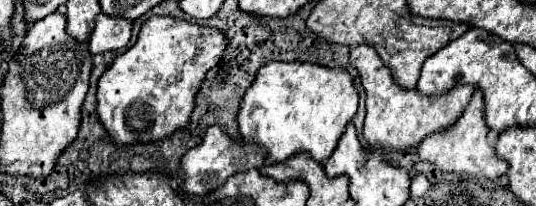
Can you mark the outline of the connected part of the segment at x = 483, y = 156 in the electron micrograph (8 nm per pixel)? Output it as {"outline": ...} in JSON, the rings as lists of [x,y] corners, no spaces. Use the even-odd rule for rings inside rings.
{"outline":[[[475,92],[469,106],[459,116],[459,120],[453,126],[449,126],[447,130],[429,134],[421,142],[417,156],[421,160],[437,164],[437,168],[447,170],[447,172],[467,172],[467,174],[473,174],[473,176],[485,176],[489,180],[495,180],[495,178],[499,178],[507,172],[509,164],[495,154],[495,148],[489,144],[487,134],[489,134],[489,128],[487,128],[487,122],[485,122],[483,92]]]}

